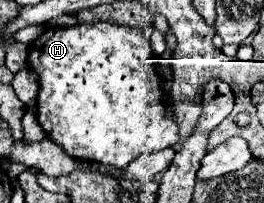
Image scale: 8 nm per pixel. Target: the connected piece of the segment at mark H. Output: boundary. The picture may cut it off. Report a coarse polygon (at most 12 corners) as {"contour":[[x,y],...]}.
{"contour":[[46,28],[38,122],[126,168],[180,140],[148,34]]}

